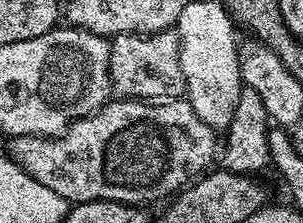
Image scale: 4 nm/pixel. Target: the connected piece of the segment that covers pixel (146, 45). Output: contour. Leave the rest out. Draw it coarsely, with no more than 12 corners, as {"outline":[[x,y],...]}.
{"outline":[[176,31],[112,37],[112,91],[127,100],[180,97]]}

